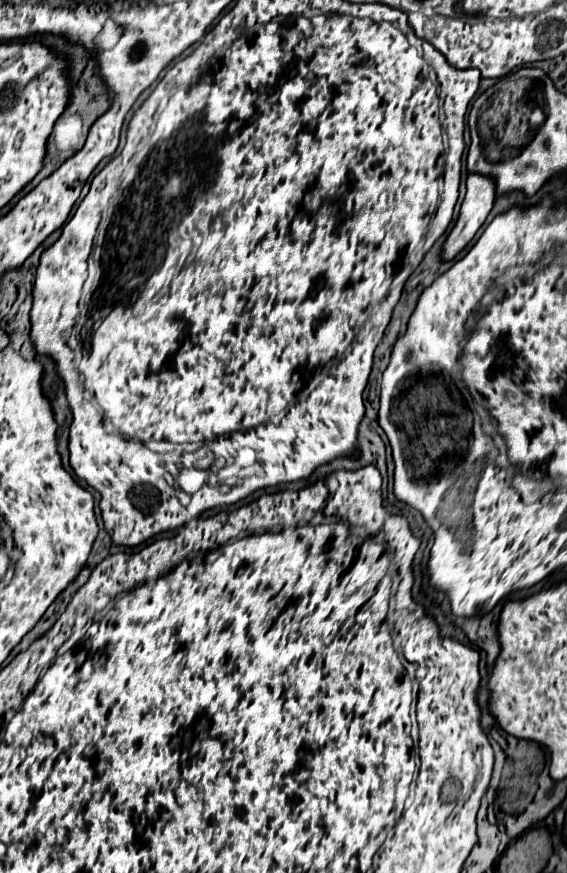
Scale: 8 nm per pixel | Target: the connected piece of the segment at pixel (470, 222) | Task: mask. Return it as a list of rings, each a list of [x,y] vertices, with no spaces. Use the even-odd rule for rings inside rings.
[[[469,174],[459,218],[441,248],[441,260],[453,260],[477,234],[495,202],[495,182],[481,174]]]

